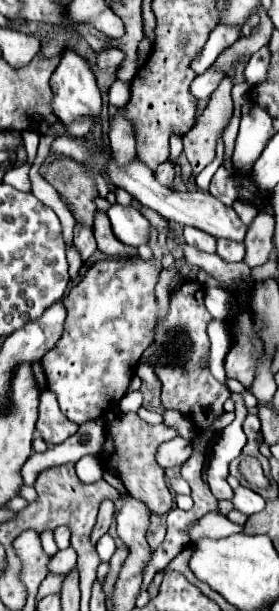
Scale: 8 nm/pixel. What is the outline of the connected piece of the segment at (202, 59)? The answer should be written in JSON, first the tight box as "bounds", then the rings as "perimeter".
{"bounds":[192,25,242,73],"perimeter":[[[216,25],[210,31],[210,39],[206,41],[202,53],[192,61],[192,69],[196,73],[204,73],[216,61],[216,57],[222,53],[222,49],[230,47],[240,37],[242,37],[242,31],[238,25]]]}

